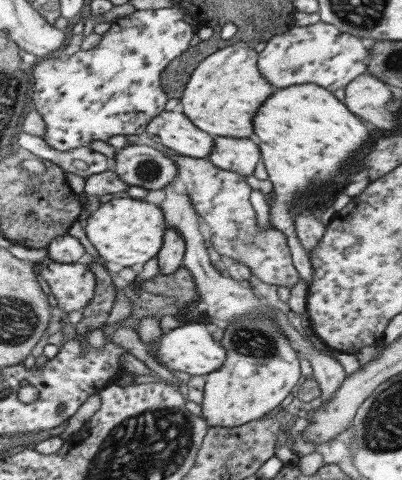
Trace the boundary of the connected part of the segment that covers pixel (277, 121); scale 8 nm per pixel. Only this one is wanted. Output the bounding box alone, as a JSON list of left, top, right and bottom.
[254,83,368,285]

